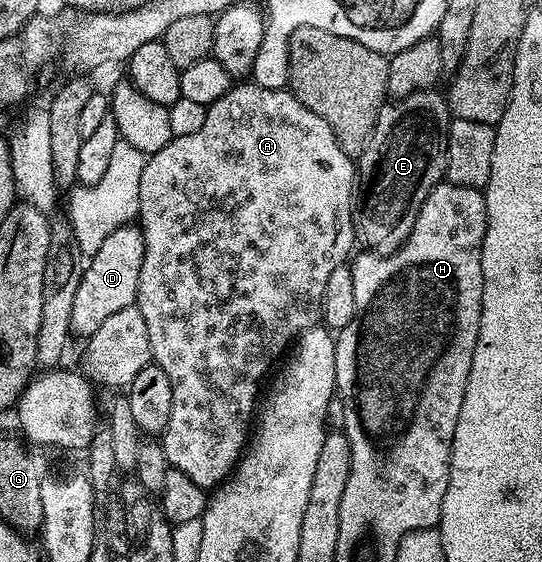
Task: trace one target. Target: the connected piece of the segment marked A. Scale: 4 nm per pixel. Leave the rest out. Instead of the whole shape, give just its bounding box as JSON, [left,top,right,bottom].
[135,81,357,489]

